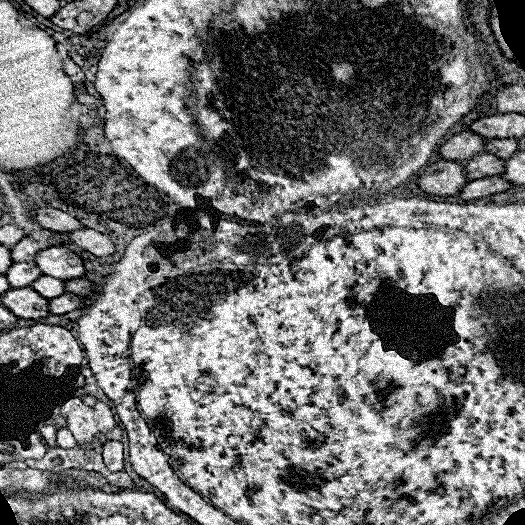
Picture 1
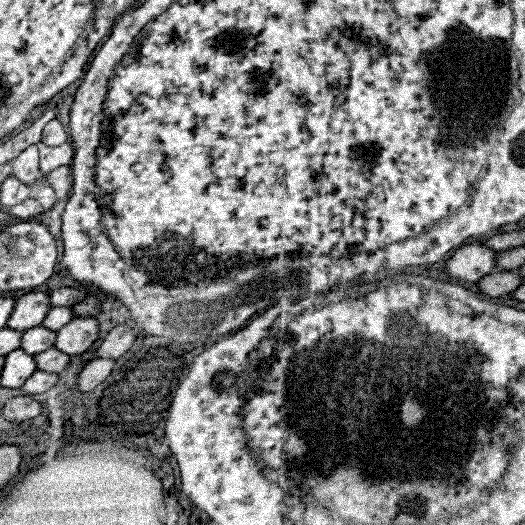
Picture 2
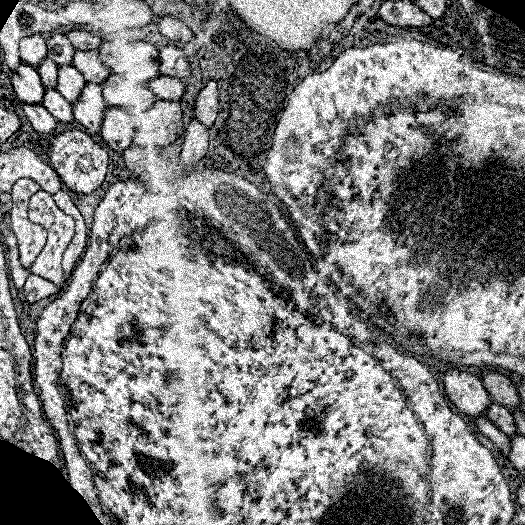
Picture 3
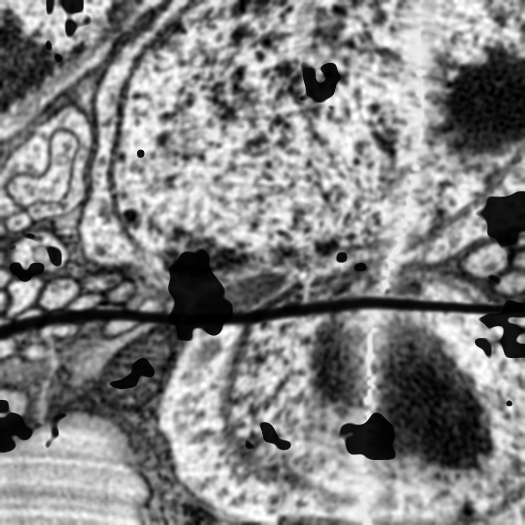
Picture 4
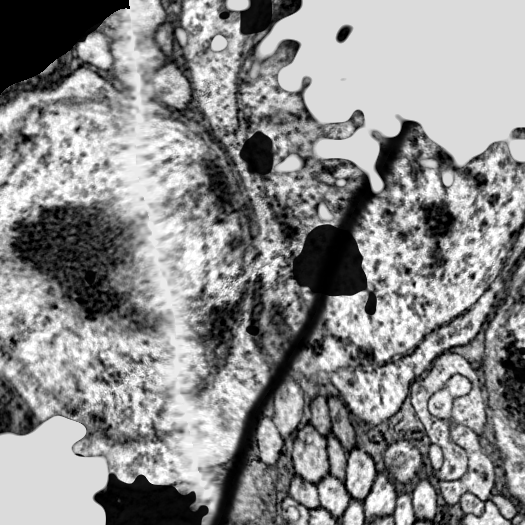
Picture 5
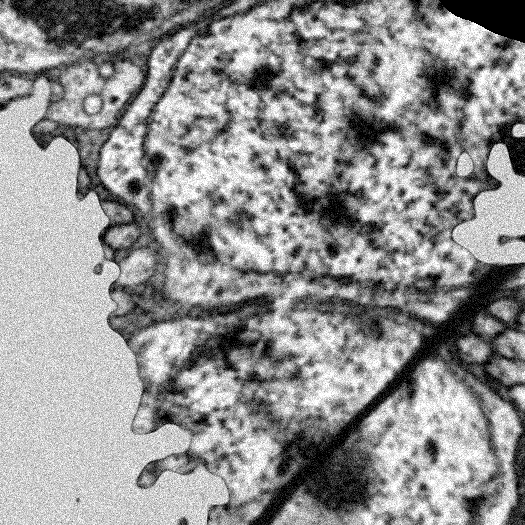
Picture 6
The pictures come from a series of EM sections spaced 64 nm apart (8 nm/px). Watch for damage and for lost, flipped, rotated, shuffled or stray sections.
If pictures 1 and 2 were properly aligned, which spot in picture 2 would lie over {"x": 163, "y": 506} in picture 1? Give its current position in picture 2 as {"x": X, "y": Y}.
{"x": 83, "y": 57}

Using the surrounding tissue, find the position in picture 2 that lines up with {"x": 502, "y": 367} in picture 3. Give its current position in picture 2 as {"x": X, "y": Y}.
{"x": 499, "y": 300}

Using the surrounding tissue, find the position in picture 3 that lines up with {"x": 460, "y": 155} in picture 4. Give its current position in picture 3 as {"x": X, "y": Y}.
{"x": 374, "y": 466}

